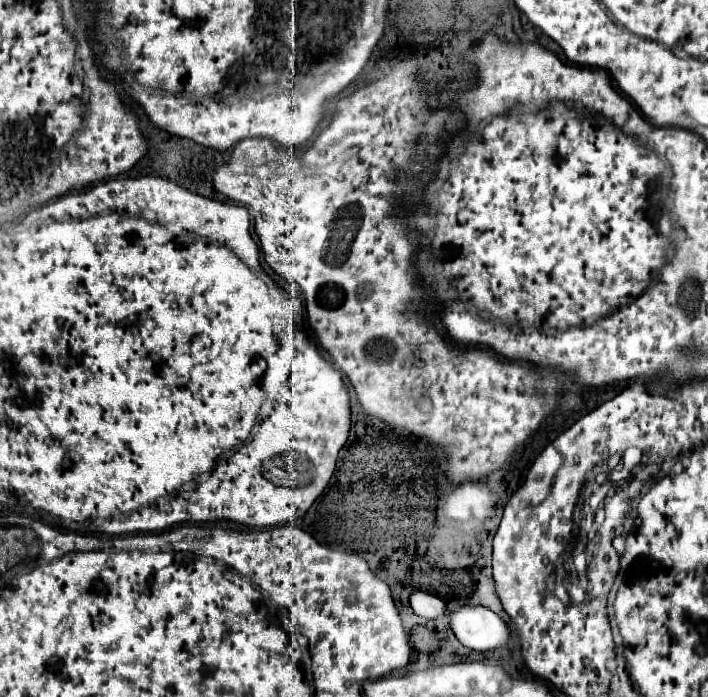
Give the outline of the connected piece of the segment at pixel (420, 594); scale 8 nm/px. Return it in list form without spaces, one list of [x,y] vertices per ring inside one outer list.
[[[416,589],[410,595],[410,605],[412,605],[414,613],[424,619],[438,619],[444,615],[444,609],[446,609],[446,605],[440,597],[426,593],[426,591],[420,591],[420,589]]]

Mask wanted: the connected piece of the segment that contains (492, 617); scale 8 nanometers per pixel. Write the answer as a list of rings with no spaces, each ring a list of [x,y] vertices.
[[[458,605],[446,613],[456,639],[474,651],[490,651],[508,643],[506,623],[482,605]]]

